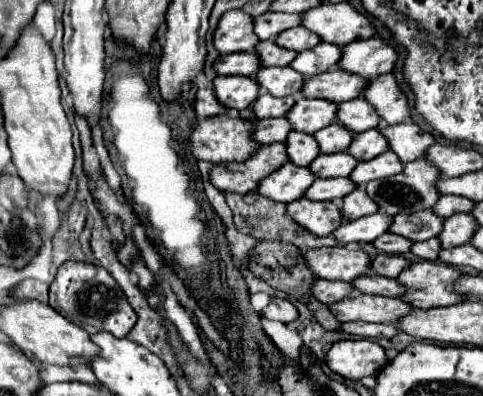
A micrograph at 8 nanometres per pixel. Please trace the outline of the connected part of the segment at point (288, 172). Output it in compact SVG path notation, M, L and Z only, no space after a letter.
M283 164L275 172L271 172L267 178L263 178L257 186L257 192L265 198L271 198L275 202L293 202L303 196L303 190L313 184L313 174L309 174L309 168L299 168L293 164Z

